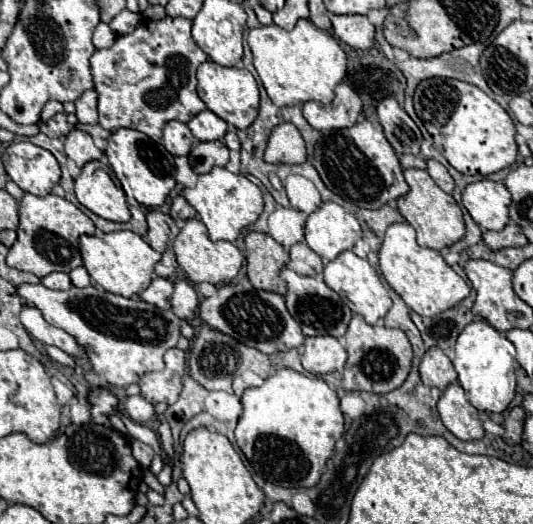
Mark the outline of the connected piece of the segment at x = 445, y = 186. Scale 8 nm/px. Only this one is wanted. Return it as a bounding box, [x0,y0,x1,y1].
[428,160,454,194]

